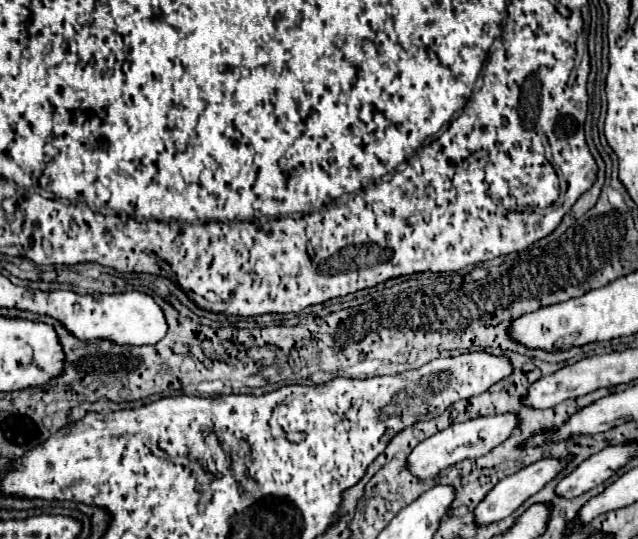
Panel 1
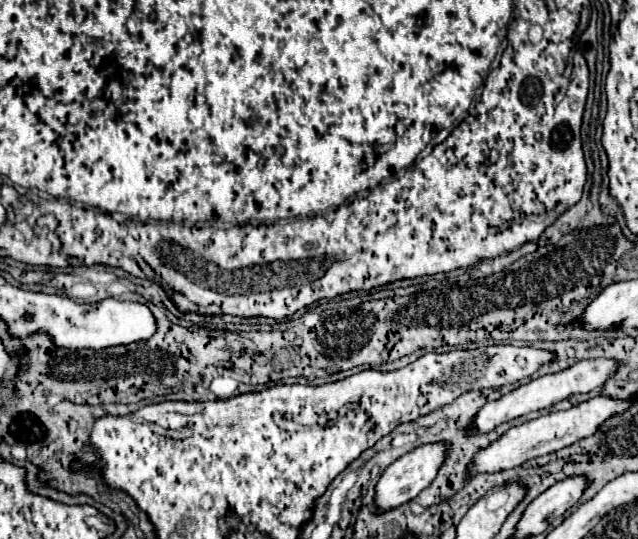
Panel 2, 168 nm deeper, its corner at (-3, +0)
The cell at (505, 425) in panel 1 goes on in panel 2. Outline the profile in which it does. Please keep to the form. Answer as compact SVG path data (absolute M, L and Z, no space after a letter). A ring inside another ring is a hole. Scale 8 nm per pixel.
M435 441L435 443L425 443L407 455L399 457L395 463L391 463L385 473L381 475L377 483L377 495L375 495L375 505L379 511L387 511L393 507L399 507L407 501L413 501L425 487L431 485L431 481L437 477L441 465L445 463L449 453L449 443L445 441Z

